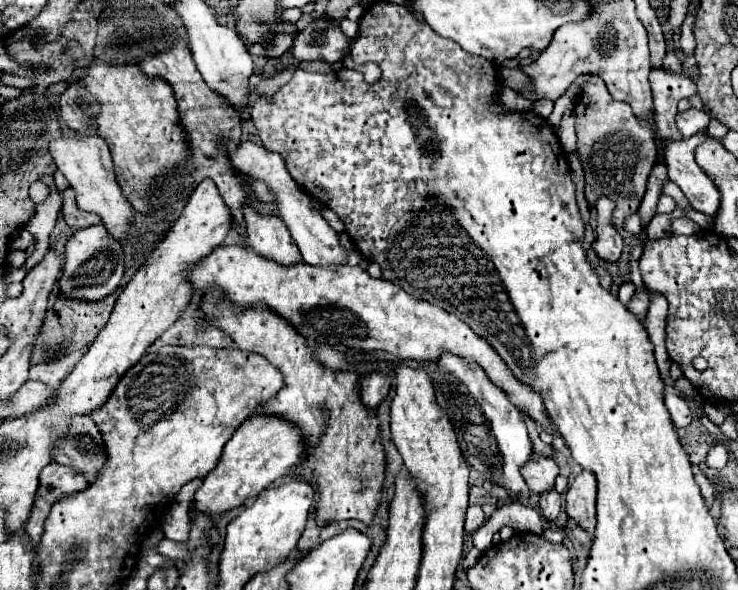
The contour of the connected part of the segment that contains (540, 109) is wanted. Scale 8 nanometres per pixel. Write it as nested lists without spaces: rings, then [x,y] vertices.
[[[541,99],[534,102],[532,106],[532,111],[536,113],[539,117],[543,119],[547,119],[549,115],[552,113],[554,108],[554,102],[549,99]]]

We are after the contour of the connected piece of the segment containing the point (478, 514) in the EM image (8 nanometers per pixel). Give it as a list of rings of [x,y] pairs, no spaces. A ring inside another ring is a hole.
[[[470,507],[468,509],[468,527],[466,527],[466,531],[476,531],[482,523],[484,523],[482,509],[480,507]]]

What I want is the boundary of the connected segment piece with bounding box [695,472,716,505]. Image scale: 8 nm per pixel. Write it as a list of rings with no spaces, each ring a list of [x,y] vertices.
[[[700,472],[695,476],[695,481],[699,486],[701,495],[706,503],[712,505],[716,499],[715,486],[711,484],[710,480],[703,472]]]

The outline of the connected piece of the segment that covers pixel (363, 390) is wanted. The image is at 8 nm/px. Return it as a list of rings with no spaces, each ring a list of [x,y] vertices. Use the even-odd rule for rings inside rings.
[[[372,373],[360,381],[360,397],[368,409],[376,409],[388,395],[390,381],[382,373]]]

